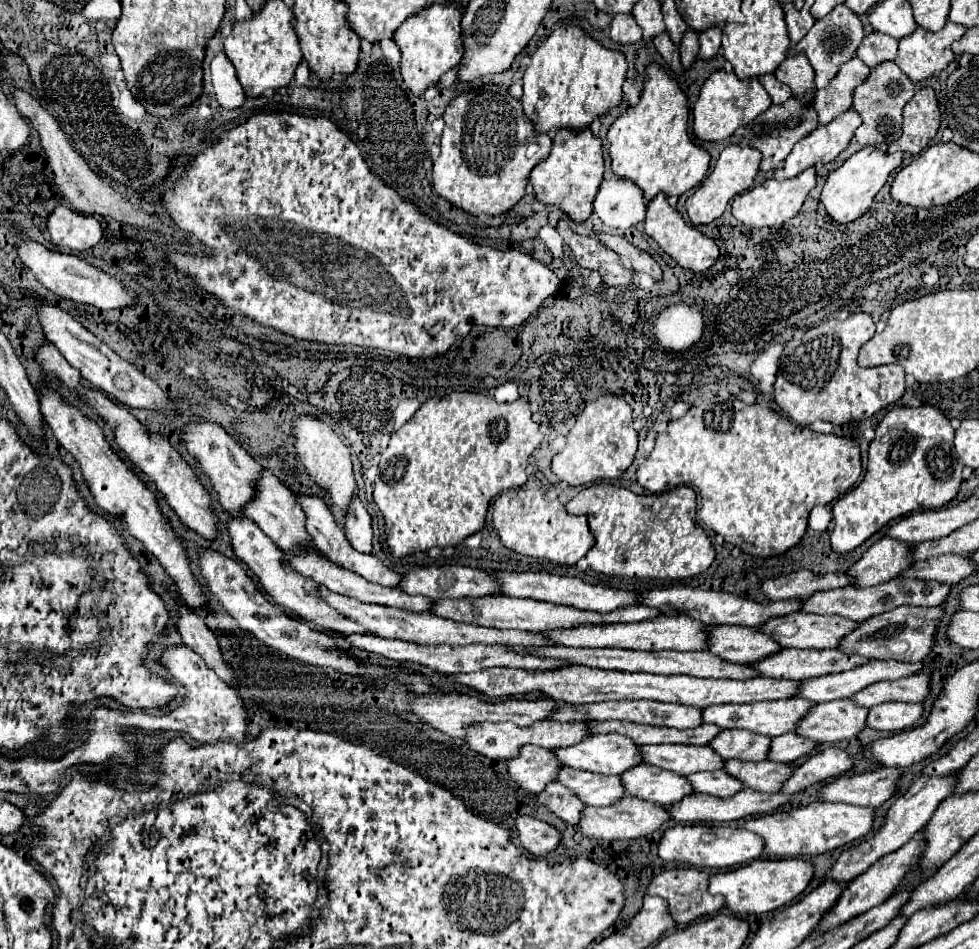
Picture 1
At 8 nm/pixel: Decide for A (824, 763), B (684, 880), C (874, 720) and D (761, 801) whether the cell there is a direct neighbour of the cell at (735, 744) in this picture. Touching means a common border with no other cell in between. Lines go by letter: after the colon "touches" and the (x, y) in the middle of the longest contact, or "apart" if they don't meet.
A: apart
B: apart
C: apart
D: apart

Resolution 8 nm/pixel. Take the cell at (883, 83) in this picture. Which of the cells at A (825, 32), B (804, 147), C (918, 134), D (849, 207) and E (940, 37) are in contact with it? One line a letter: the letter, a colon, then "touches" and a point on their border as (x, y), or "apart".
A: apart
B: touches (861, 121)
C: touches (902, 116)
D: touches (874, 146)
E: touches (903, 72)

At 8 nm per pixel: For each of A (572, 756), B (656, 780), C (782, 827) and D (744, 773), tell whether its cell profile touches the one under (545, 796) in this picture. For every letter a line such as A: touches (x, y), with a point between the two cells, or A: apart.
A: apart
B: apart
C: apart
D: apart

